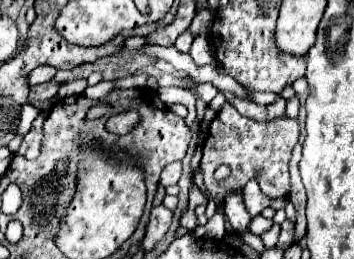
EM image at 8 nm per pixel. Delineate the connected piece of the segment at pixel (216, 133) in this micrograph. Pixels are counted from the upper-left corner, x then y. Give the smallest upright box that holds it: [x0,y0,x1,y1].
[200,102,300,206]

